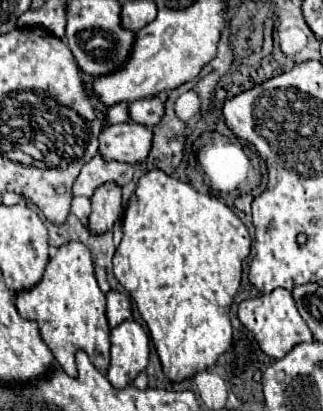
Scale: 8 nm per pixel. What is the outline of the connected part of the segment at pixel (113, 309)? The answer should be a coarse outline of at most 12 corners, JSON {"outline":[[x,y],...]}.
{"outline":[[109,290],[105,314],[111,328],[131,318],[129,296]]}

